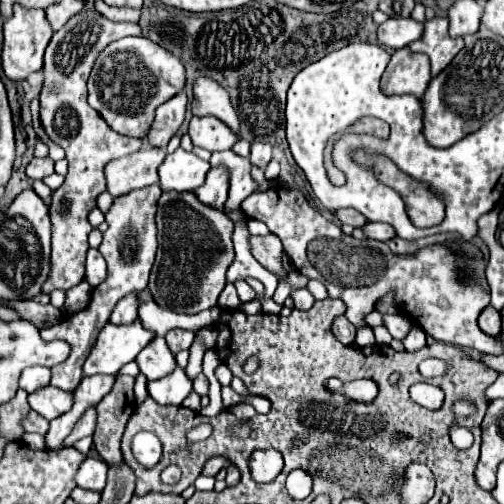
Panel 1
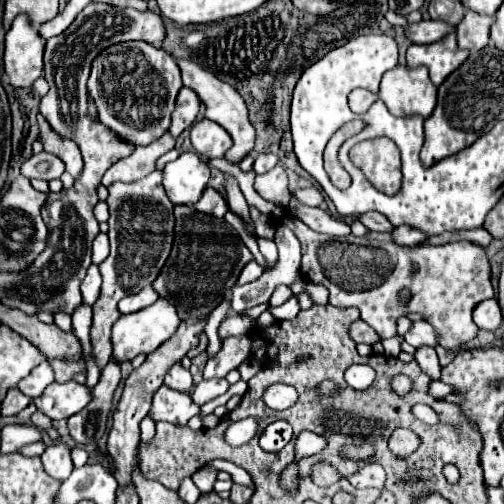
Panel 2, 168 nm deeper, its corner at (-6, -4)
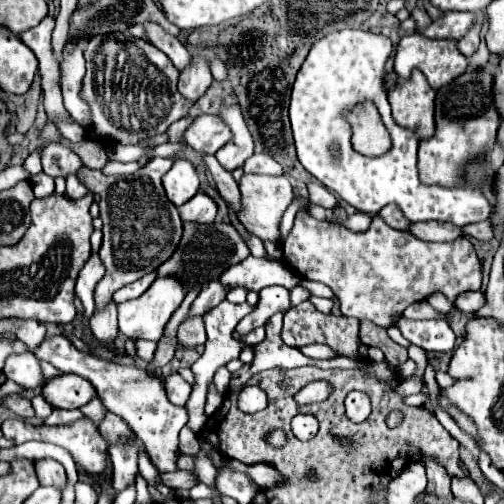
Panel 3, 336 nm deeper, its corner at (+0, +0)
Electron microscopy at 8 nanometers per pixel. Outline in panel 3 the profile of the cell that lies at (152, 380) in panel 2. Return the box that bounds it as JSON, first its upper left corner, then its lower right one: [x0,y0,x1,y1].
[189,281,227,317]

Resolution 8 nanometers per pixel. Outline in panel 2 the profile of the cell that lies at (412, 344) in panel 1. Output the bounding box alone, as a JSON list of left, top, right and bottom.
[415,347,441,379]

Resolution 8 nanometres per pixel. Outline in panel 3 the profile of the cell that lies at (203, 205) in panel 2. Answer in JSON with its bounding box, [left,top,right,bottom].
[179,191,217,223]

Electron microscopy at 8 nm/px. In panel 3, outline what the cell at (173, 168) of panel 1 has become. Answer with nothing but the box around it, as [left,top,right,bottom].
[163,159,199,205]

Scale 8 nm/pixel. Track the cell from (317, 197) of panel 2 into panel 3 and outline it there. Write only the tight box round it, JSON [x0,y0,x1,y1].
[307,183,335,207]

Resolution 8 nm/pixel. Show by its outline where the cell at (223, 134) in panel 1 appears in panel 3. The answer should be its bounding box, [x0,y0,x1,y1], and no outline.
[183,115,231,153]

